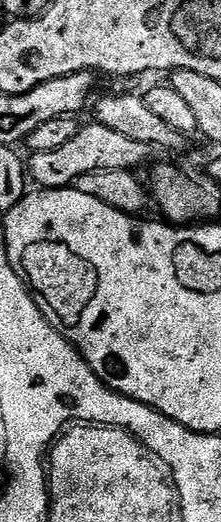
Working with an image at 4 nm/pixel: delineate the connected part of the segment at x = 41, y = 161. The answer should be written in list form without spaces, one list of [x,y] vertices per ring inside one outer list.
[[[84,123],[81,124],[80,130],[74,135],[74,139],[69,139],[67,143],[62,143],[62,147],[54,147],[54,151],[38,151],[37,153],[31,154],[26,161],[26,173],[30,178],[31,184],[33,181],[33,183],[36,184],[33,186],[39,187],[40,189],[67,189],[75,186],[76,180],[82,175],[90,175],[91,173],[96,172],[97,169],[127,169],[129,171],[139,170],[139,165],[142,164],[148,156],[153,156],[153,153],[154,150],[151,145],[147,145],[146,143],[138,143],[134,139],[126,139],[126,135],[122,135],[118,131],[110,131],[110,127],[102,127],[101,125],[97,125],[95,123],[89,123],[89,125]]]

